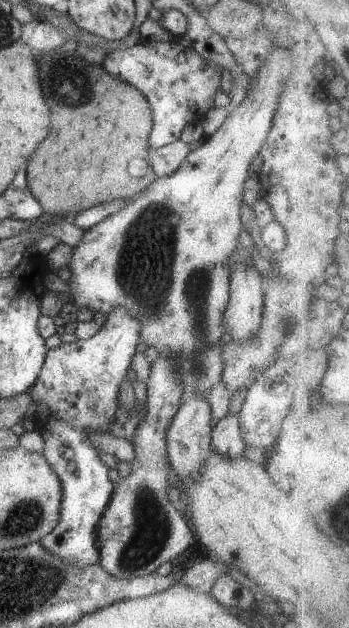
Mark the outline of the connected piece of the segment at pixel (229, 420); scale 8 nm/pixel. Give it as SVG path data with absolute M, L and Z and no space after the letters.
M227 414L211 432L211 449L220 456L244 457L246 450L240 430L239 414Z

